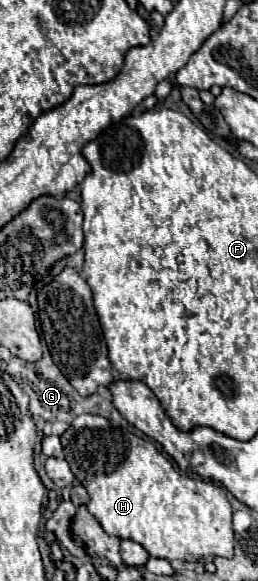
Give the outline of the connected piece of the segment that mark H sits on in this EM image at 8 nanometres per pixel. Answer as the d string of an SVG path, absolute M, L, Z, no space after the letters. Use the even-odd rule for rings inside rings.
M81 414L61 436L63 454L69 462L75 478L89 492L91 500L87 510L99 520L109 536L129 538L139 542L151 556L165 560L195 562L205 556L233 556L233 528L231 528L231 504L227 492L211 480L191 478L181 474L157 448L131 432L121 432L99 414Z

